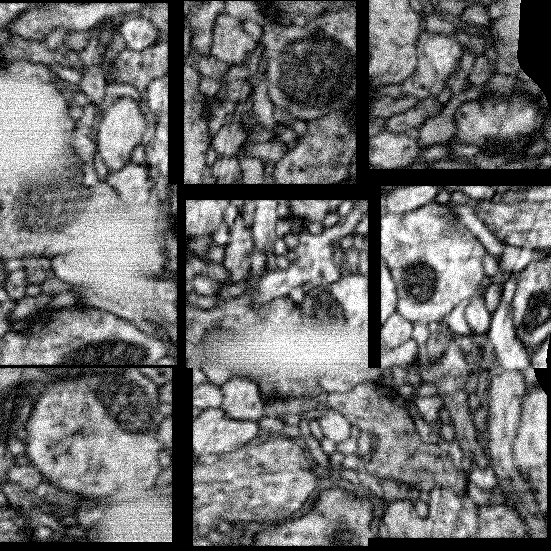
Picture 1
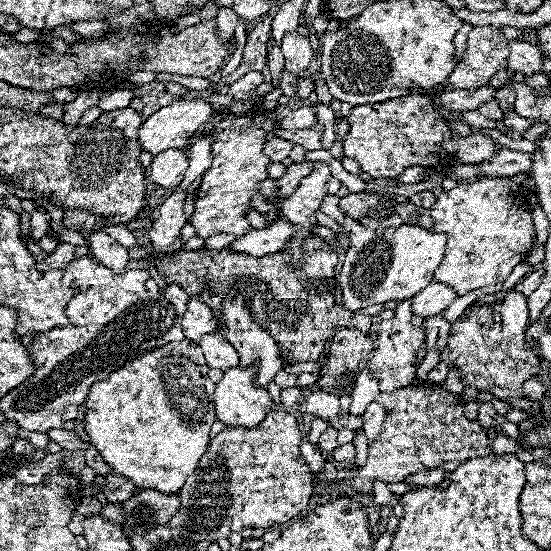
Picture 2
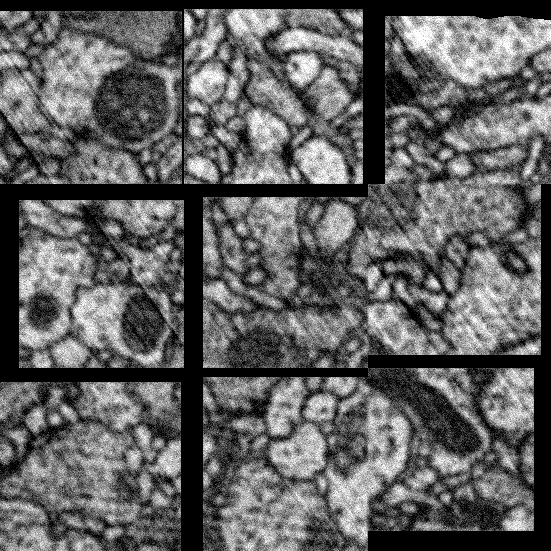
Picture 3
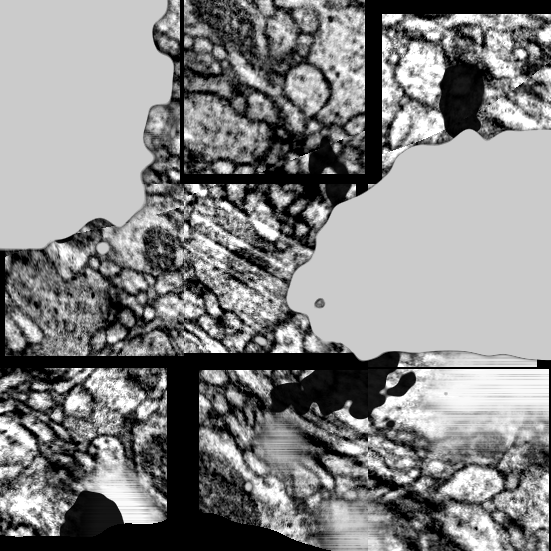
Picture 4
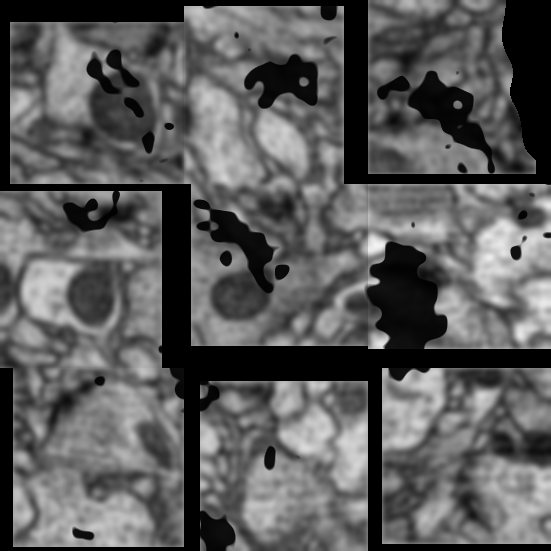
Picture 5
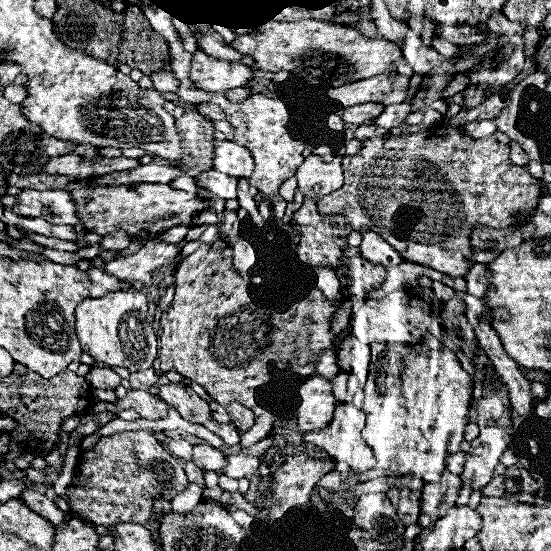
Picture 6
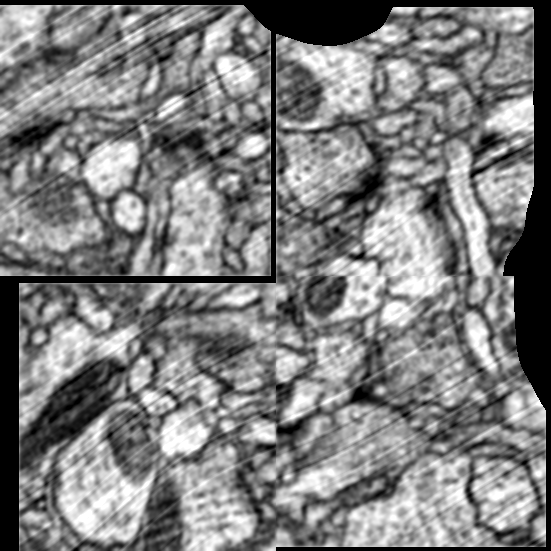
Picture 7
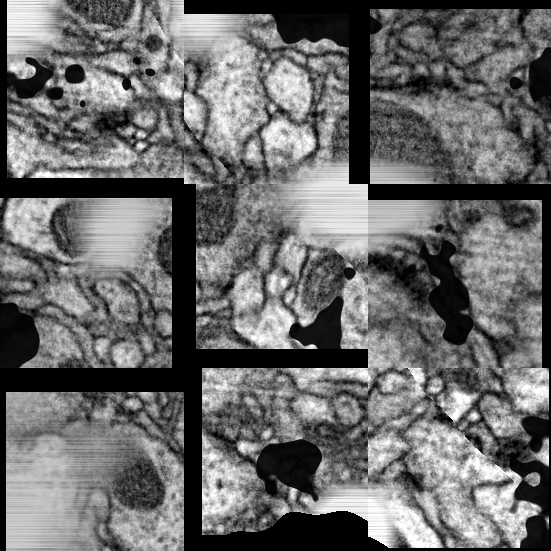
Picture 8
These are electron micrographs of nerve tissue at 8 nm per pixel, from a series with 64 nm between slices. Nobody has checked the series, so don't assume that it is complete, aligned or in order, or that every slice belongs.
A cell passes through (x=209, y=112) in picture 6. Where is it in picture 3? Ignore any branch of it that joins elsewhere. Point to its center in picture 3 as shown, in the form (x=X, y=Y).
(x=196, y=128)

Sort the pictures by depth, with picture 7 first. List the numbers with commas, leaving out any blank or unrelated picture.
7, 2, 3, 1, 5, 8, 6, 4

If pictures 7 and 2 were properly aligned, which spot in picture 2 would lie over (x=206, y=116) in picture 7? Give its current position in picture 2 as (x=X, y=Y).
(x=268, y=93)

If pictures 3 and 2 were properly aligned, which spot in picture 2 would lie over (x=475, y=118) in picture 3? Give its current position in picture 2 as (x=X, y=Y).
(x=35, y=55)

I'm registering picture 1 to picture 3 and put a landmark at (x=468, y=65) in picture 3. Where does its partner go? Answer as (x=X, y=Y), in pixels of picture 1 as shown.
(x=0, y=16)

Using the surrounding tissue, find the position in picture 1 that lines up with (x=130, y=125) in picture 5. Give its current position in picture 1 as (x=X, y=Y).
(x=307, y=93)

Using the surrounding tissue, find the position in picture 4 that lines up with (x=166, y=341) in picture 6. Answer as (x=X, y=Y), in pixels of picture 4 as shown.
(x=184, y=251)

